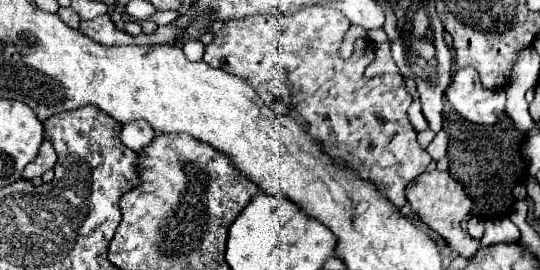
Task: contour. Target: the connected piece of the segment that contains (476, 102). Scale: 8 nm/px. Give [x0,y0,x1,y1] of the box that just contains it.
[446,69,506,125]

